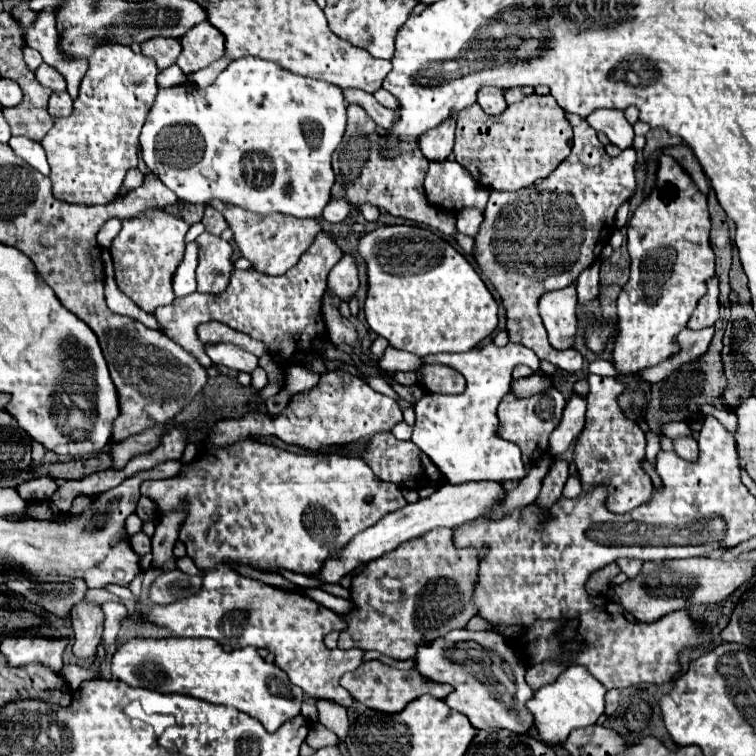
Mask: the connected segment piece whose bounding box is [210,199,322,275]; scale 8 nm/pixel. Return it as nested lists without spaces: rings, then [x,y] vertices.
[[[210,201],[214,209],[218,209],[226,221],[228,227],[234,231],[234,241],[238,243],[242,257],[250,259],[254,263],[254,269],[266,275],[282,275],[290,267],[294,267],[300,259],[300,255],[312,245],[316,235],[322,231],[320,223],[316,219],[294,219],[290,215],[282,213],[268,213],[268,215],[258,215],[252,211],[246,211],[236,205],[226,205],[222,201]]]

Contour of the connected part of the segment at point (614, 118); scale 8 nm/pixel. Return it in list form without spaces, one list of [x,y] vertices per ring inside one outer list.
[[[598,109],[590,117],[586,117],[586,121],[596,131],[602,131],[610,139],[610,143],[614,143],[616,147],[620,147],[620,149],[632,147],[634,131],[632,131],[632,125],[626,121],[626,117],[624,117],[622,111]]]

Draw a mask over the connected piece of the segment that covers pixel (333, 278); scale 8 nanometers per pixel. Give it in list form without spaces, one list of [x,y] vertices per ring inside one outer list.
[[[344,253],[344,257],[332,267],[328,275],[328,291],[346,301],[350,295],[358,291],[358,287],[360,287],[360,277],[356,261],[350,253]]]

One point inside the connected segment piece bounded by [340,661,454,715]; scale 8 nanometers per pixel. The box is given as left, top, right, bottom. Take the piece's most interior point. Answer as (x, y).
(381, 688)

